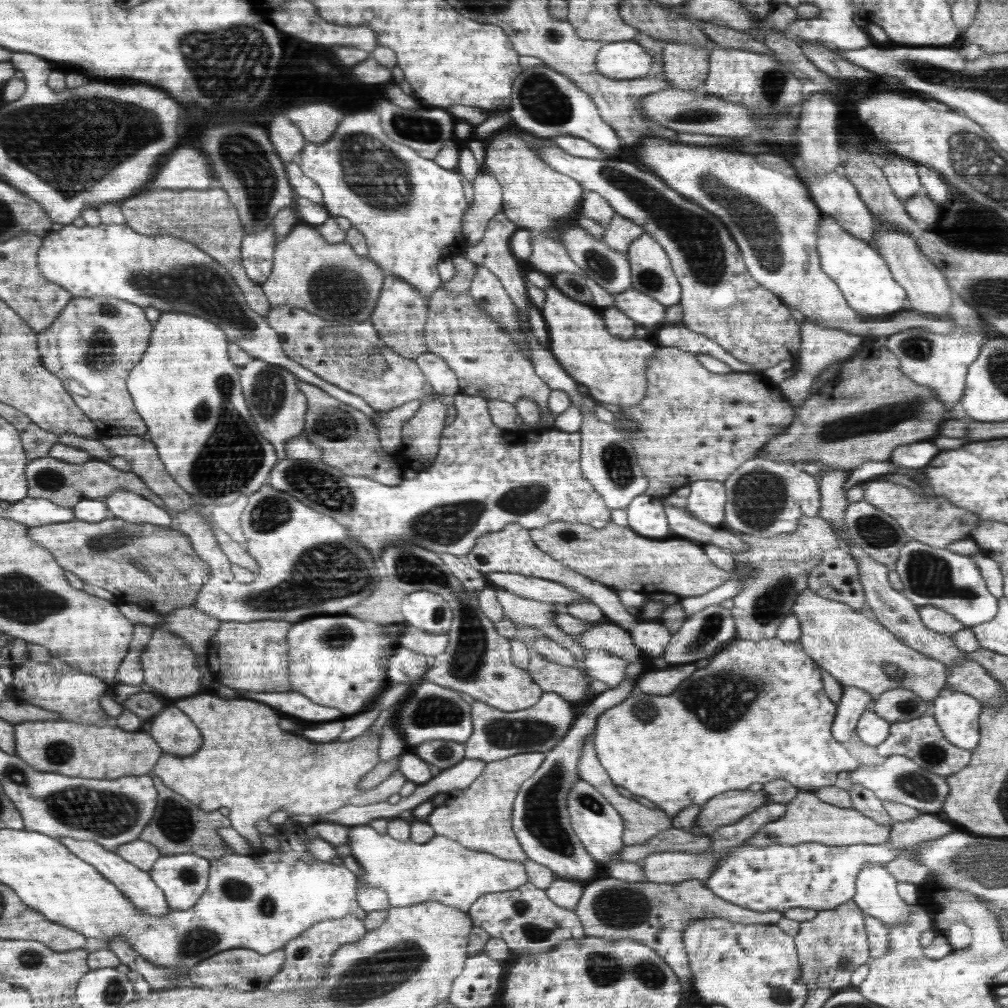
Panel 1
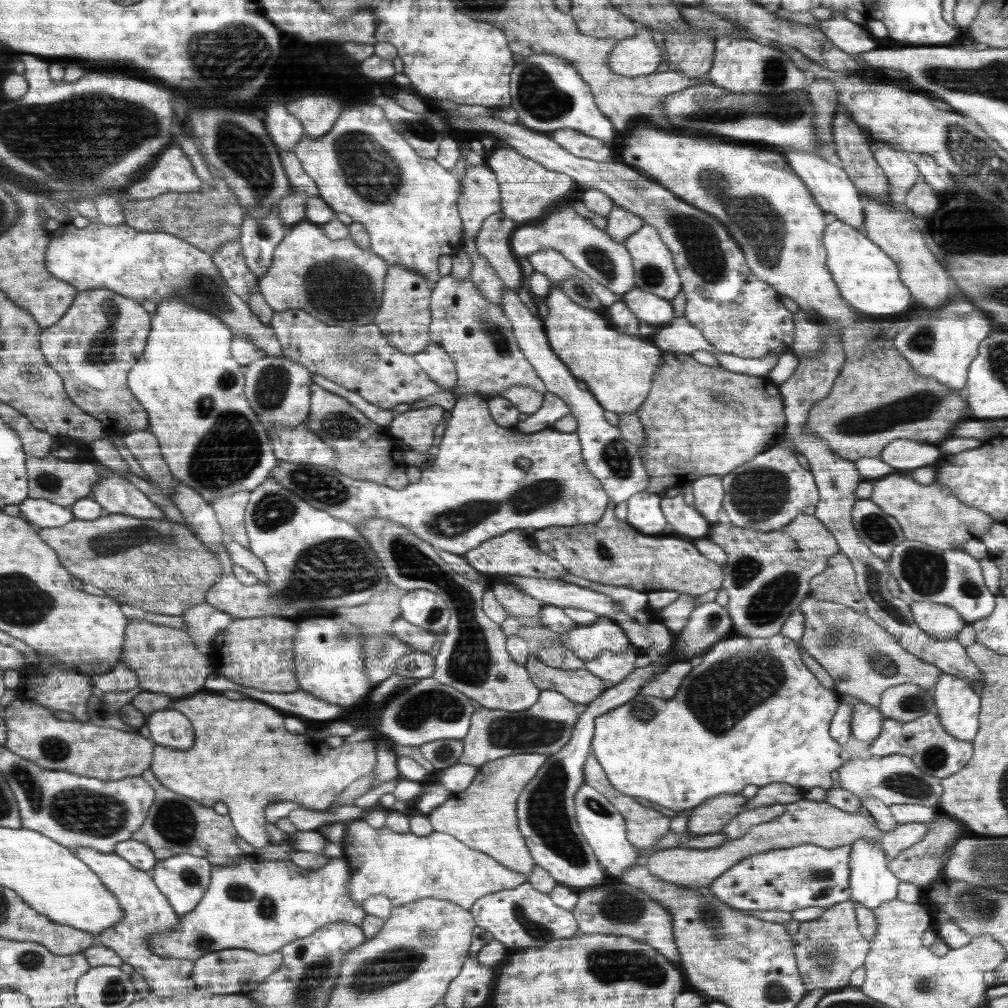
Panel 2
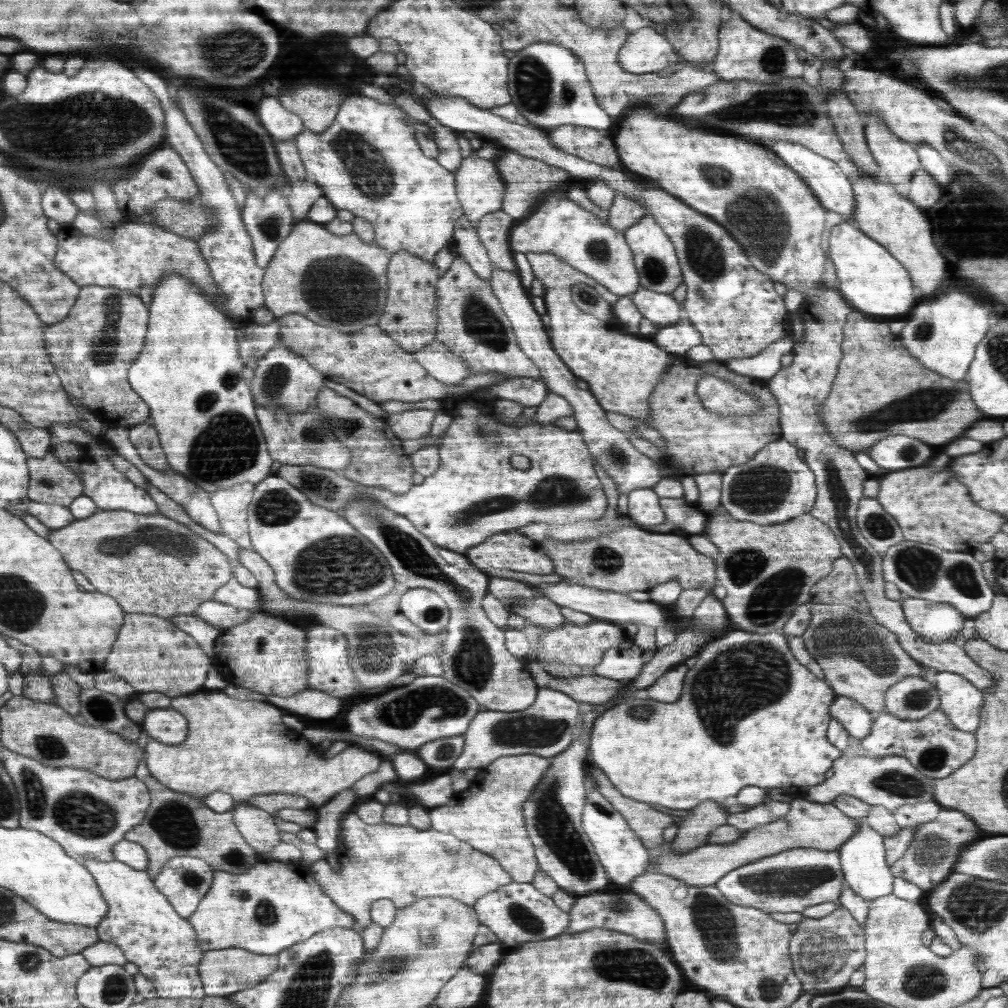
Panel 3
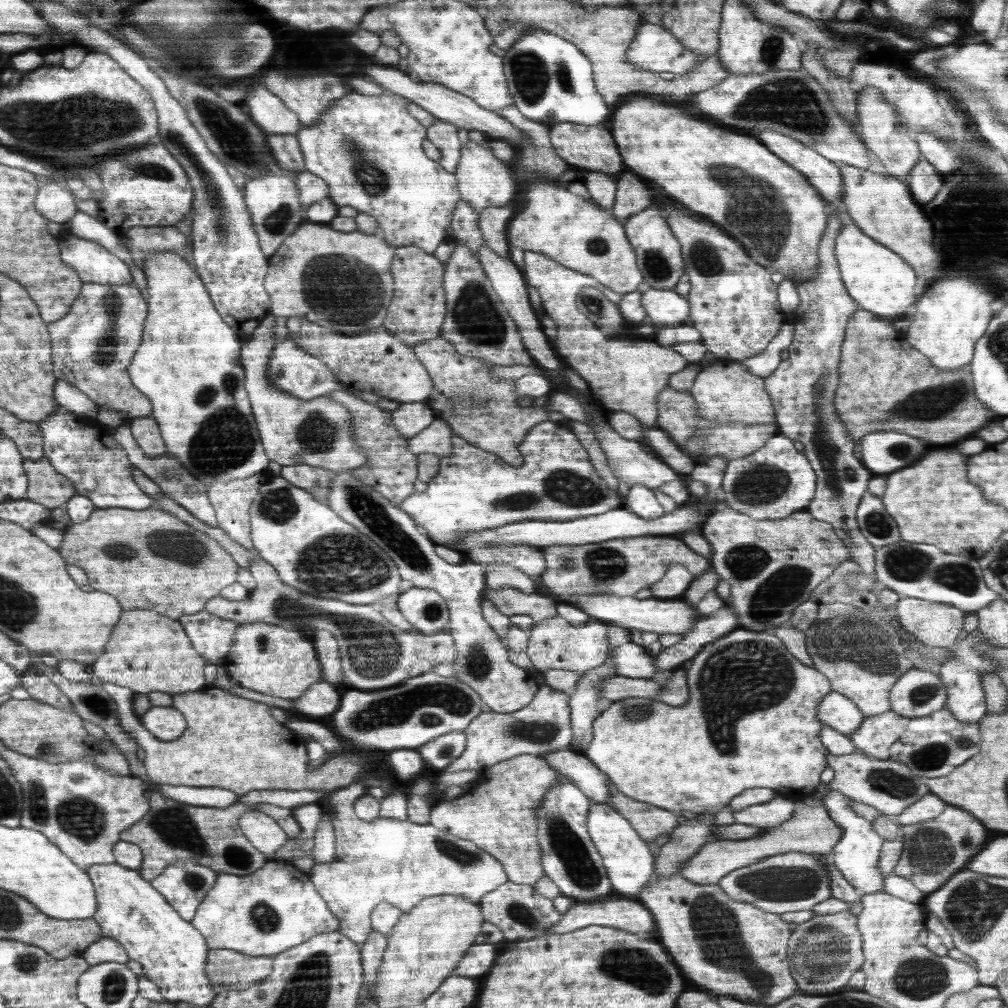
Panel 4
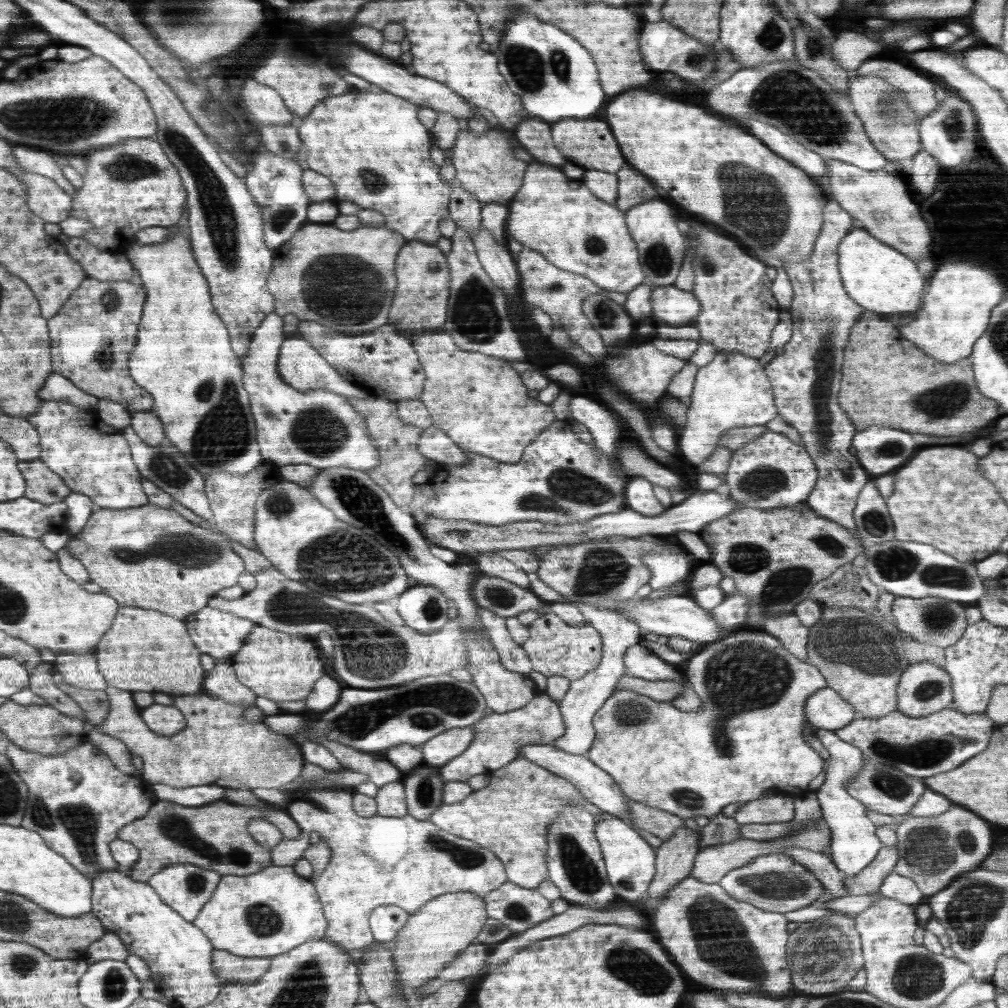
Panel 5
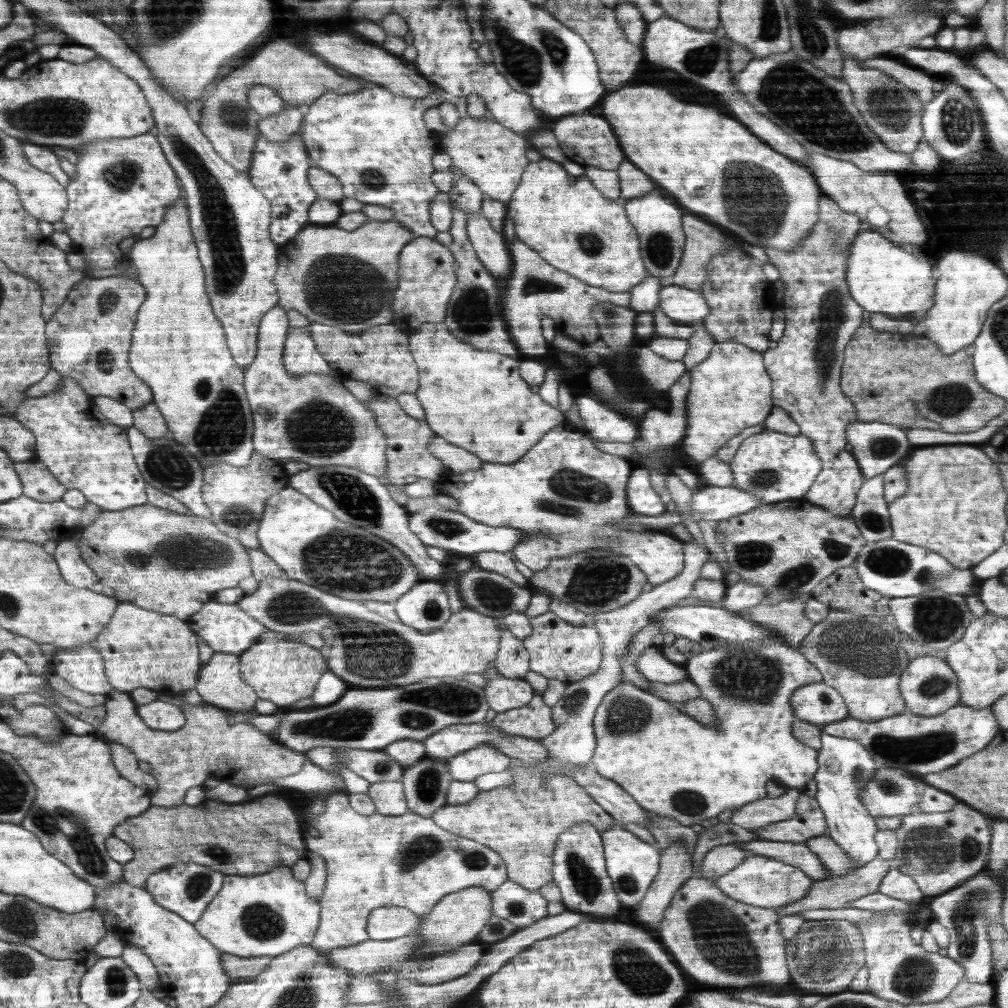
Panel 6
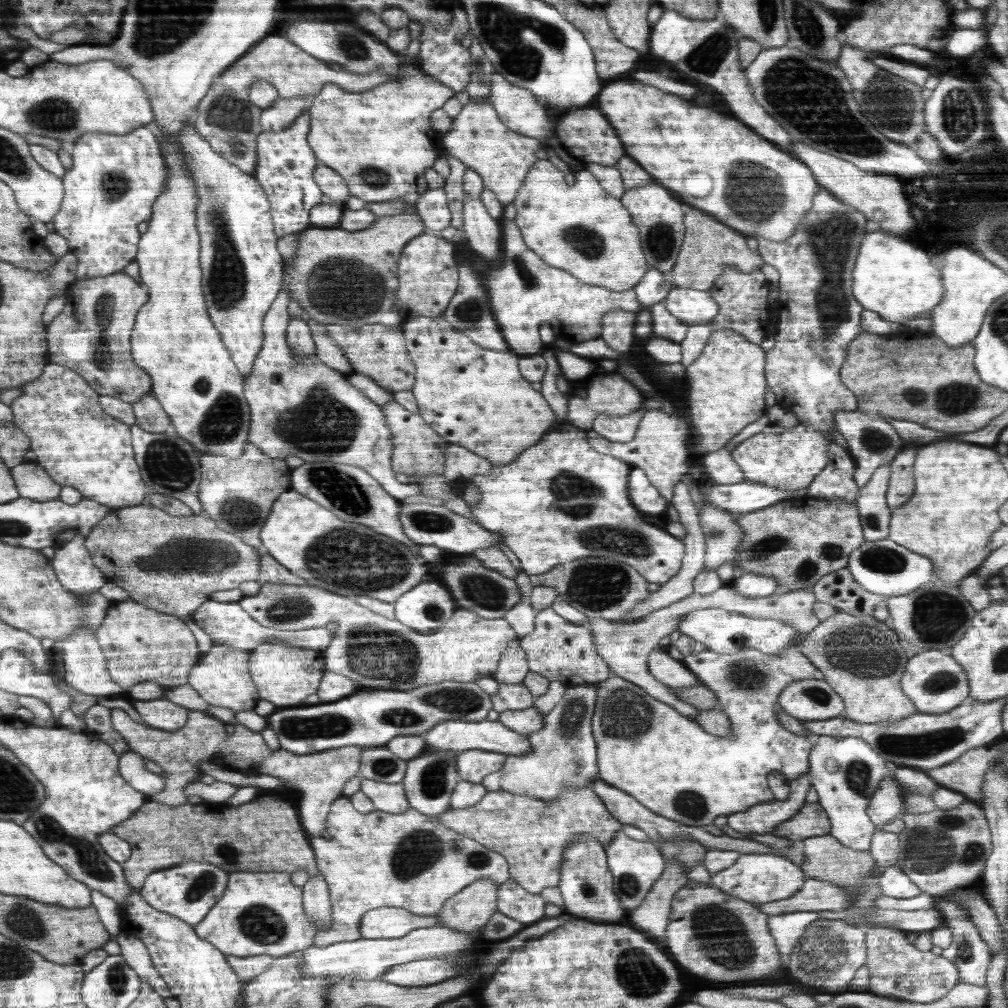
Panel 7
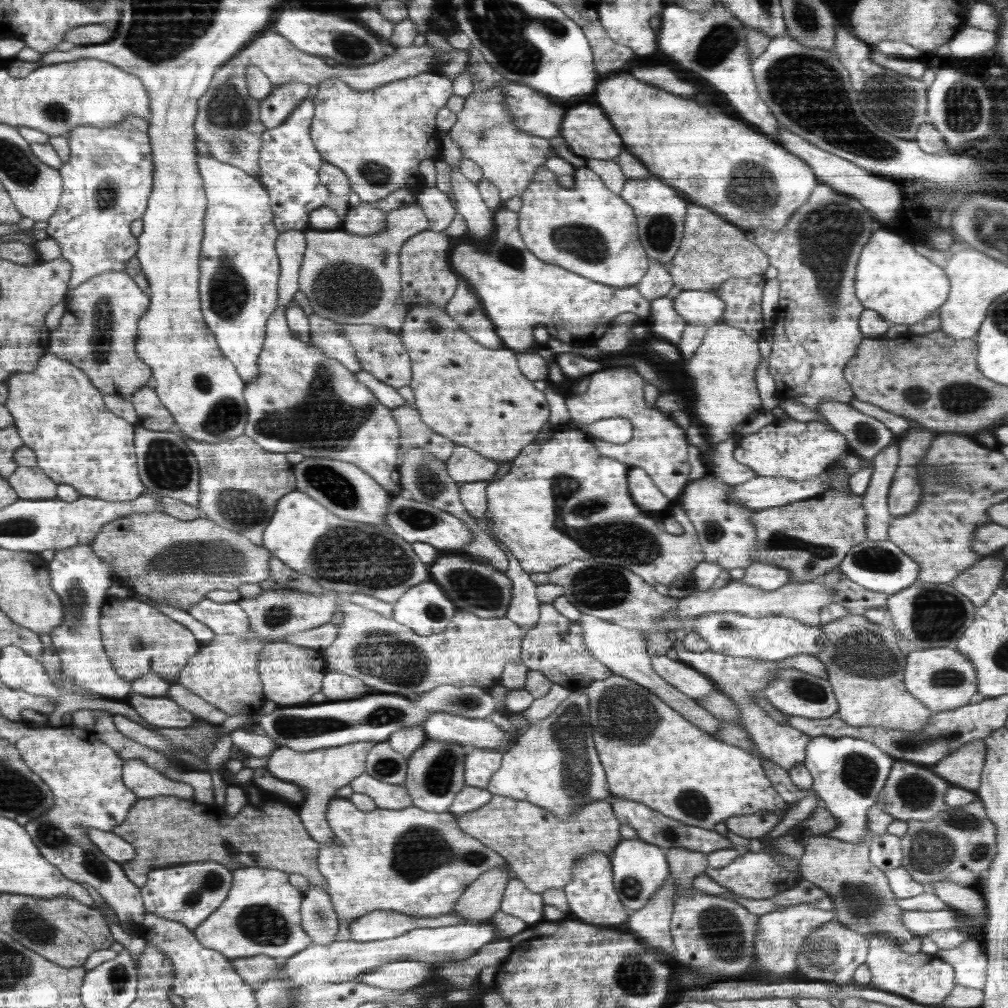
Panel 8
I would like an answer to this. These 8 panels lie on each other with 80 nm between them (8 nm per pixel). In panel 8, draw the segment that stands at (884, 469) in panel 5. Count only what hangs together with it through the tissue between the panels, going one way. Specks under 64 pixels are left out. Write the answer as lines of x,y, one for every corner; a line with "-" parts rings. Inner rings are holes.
825,400
819,404
819,413
822,418
826,418
829,424
832,425
837,432
844,434
846,442
848,442
849,452
856,453
865,460
865,468
860,472
853,474
849,477
849,489
855,495
863,495
868,488
872,471
873,471
873,458
882,449
886,448
892,442
899,442
899,437
894,435
885,424
852,408
849,404
841,403
838,401

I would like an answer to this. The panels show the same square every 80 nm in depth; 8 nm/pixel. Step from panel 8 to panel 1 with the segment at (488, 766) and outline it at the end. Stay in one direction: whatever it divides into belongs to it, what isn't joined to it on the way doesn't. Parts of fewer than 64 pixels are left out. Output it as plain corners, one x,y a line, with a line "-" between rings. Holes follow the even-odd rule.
543,692
539,702
521,711
506,712
482,700
471,700
474,732
466,744
468,760
499,761
528,752
550,752
563,742
575,721
573,704
555,692

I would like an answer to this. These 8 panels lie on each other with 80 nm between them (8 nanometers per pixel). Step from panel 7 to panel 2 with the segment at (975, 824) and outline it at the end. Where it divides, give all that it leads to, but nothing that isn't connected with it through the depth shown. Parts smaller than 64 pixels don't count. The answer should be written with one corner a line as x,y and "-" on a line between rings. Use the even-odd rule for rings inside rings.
939,812
925,835
920,842
902,851
894,860
888,863
889,869
894,873
896,878
904,882
915,884
919,888
927,887
933,882
941,883
946,847
962,837
968,837
971,833
968,828
961,822
958,822
954,816

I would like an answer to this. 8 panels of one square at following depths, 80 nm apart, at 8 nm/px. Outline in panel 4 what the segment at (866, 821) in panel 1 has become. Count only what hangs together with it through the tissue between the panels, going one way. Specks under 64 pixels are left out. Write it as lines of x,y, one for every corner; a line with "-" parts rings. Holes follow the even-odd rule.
804,802
794,803
794,815
788,821
770,828
764,828
758,837
739,840
713,840
700,848
700,851
686,862
679,870
680,876
696,884
716,884
728,872
744,865
754,864
768,856
781,855
786,852
818,853
830,855
836,847
843,830
828,817
828,811
822,804
804,805

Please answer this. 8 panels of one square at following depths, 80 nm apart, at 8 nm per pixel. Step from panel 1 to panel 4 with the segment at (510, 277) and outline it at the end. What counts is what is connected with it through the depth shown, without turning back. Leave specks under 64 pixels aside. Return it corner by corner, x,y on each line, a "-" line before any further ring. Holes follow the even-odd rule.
490,207
478,214
479,227
483,231
487,245
498,256
509,257
510,239
507,236
507,228
514,211
506,207

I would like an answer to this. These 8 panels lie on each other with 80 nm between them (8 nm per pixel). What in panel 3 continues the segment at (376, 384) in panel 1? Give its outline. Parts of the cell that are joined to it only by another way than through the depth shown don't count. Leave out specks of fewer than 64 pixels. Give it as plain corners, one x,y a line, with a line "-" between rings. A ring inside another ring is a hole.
291,313
276,318
280,323
279,342
286,345
304,360
310,361
327,380
345,384
354,392
372,399
375,403
387,400
418,402
428,398
442,399
448,394
467,394
476,389
501,383
506,375
487,373
471,375
462,383
452,387
435,380
411,351
401,347
397,338
388,336
378,326
372,326
356,333
343,333
340,330
320,325
302,313

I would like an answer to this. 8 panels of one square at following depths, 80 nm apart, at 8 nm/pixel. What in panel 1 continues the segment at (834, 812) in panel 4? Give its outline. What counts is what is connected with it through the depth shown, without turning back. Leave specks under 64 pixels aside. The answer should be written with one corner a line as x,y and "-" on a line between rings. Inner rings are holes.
866,863
855,876
856,890
852,900
865,916
880,920
884,926
898,927
910,924
910,907
897,893
898,881
880,863

